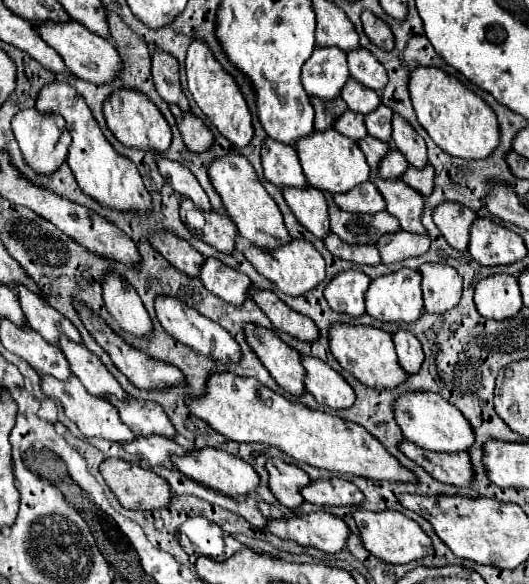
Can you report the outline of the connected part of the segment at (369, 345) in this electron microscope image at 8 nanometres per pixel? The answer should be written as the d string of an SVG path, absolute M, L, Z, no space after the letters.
M335 323L329 329L329 343L331 343L333 357L341 363L341 367L351 371L367 387L393 389L409 377L407 373L403 373L401 365L397 363L397 353L393 349L393 337L383 329L377 329L371 325Z

